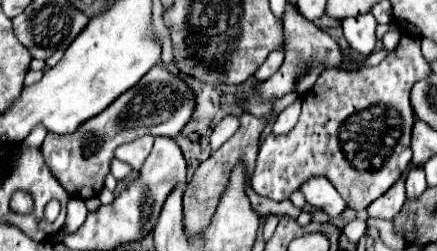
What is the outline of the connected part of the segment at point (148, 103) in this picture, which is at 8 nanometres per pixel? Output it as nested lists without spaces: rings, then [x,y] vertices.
[[[154,67],[134,87],[136,89],[128,89],[128,93],[122,93],[108,109],[104,109],[104,113],[100,113],[100,117],[92,117],[92,121],[80,125],[76,133],[46,135],[40,147],[44,161],[50,167],[52,175],[64,185],[64,189],[72,197],[90,199],[102,191],[104,177],[110,171],[108,161],[112,159],[118,145],[130,143],[142,135],[174,137],[188,123],[196,103],[184,81],[176,79],[162,67]]]

